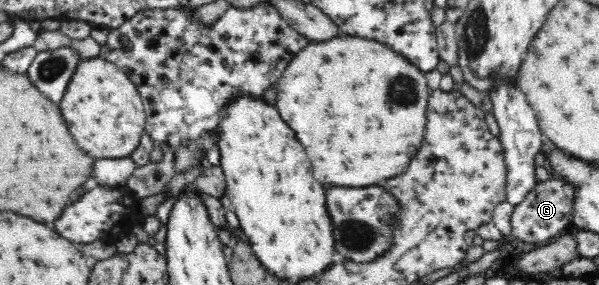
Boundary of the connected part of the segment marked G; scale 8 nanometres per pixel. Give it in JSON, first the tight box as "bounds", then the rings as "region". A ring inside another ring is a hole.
{"bounds":[508,176,573,248],"region":[[[550,176],[544,182],[537,182],[535,187],[525,195],[525,199],[514,206],[510,219],[511,233],[508,237],[511,236],[522,242],[527,248],[549,242],[571,225],[573,211],[571,201],[573,201],[573,190],[565,180]]]}

